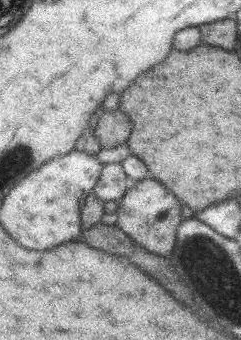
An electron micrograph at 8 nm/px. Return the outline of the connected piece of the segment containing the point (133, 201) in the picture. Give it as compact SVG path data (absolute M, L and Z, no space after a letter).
M149 176L131 183L119 199L114 225L149 253L167 257L175 245L176 229L184 221L181 206L182 203L167 188Z

